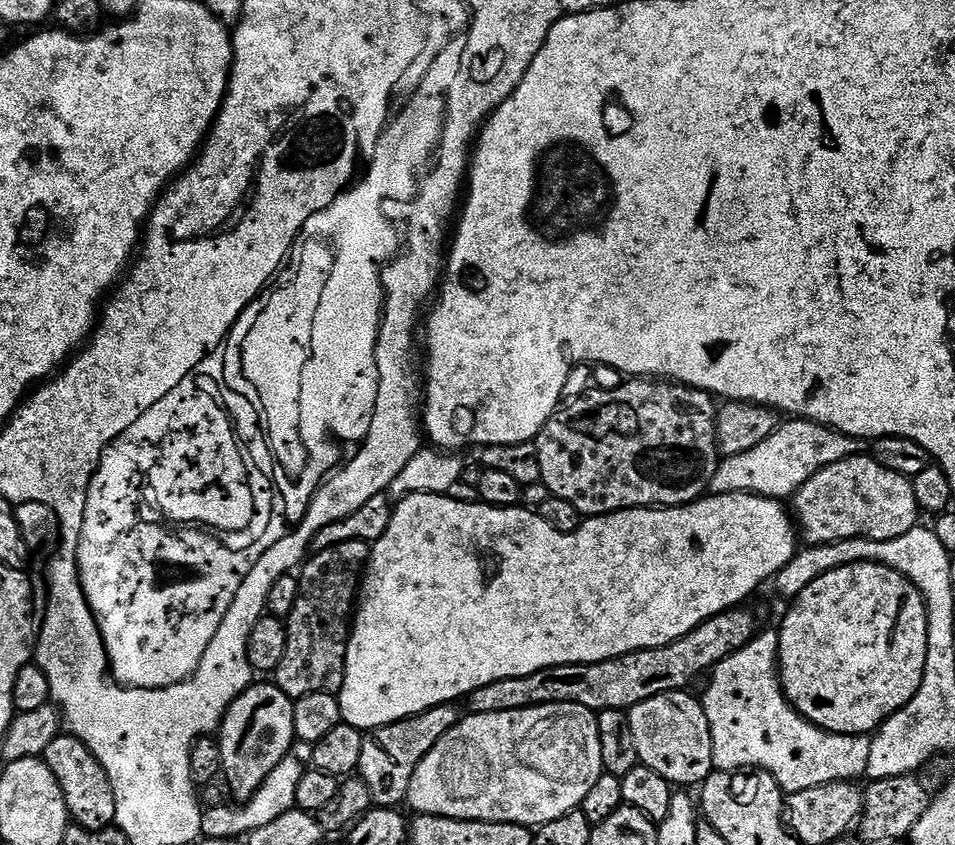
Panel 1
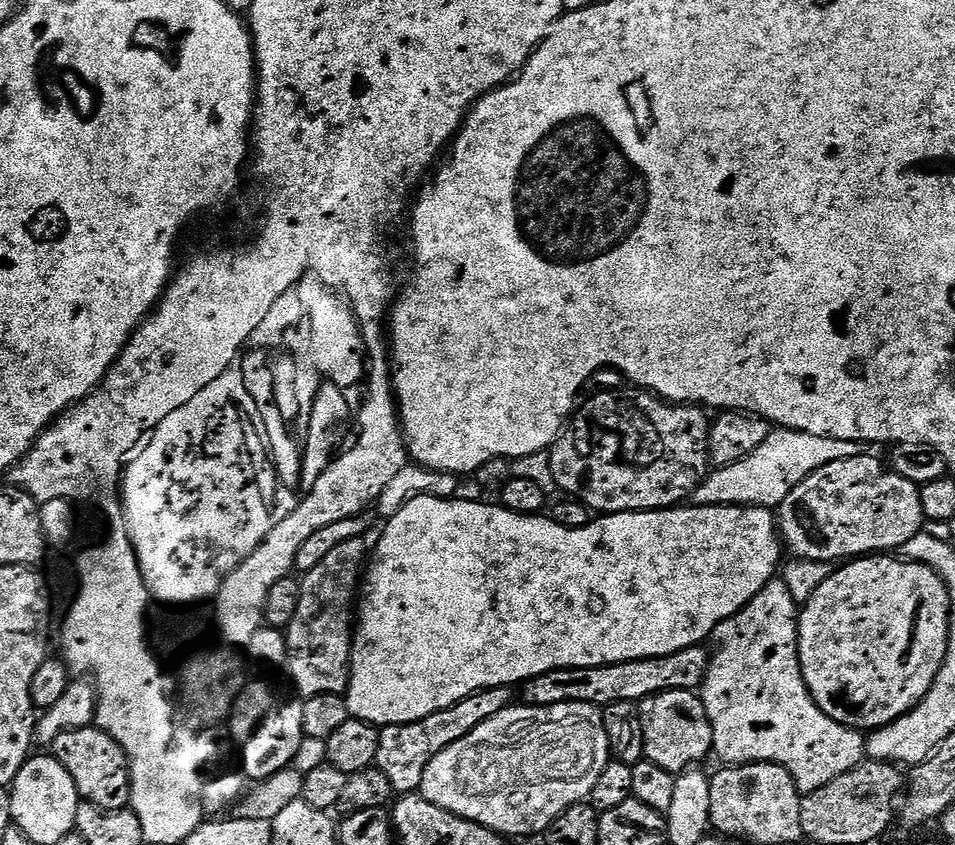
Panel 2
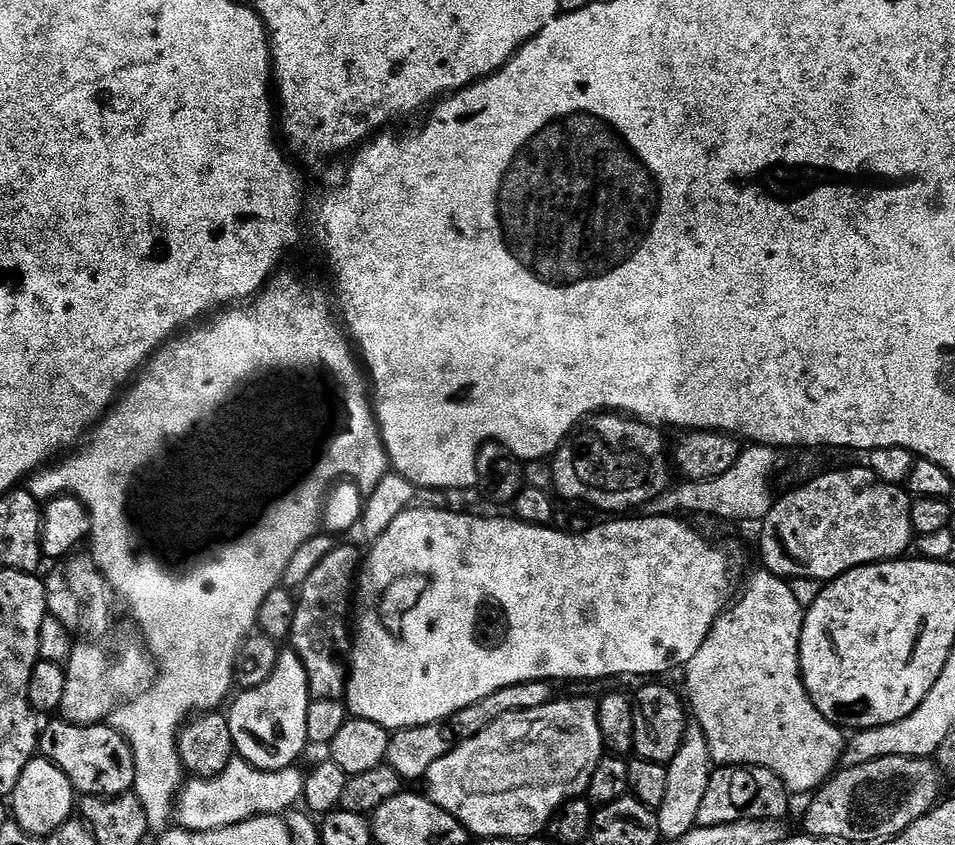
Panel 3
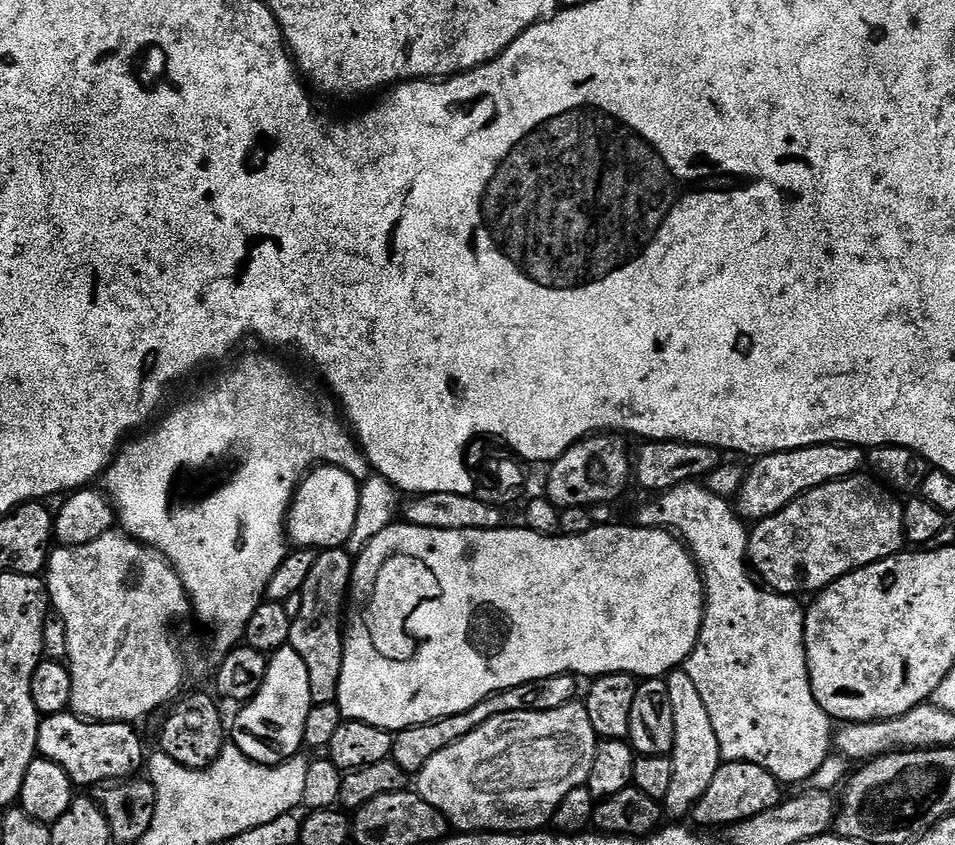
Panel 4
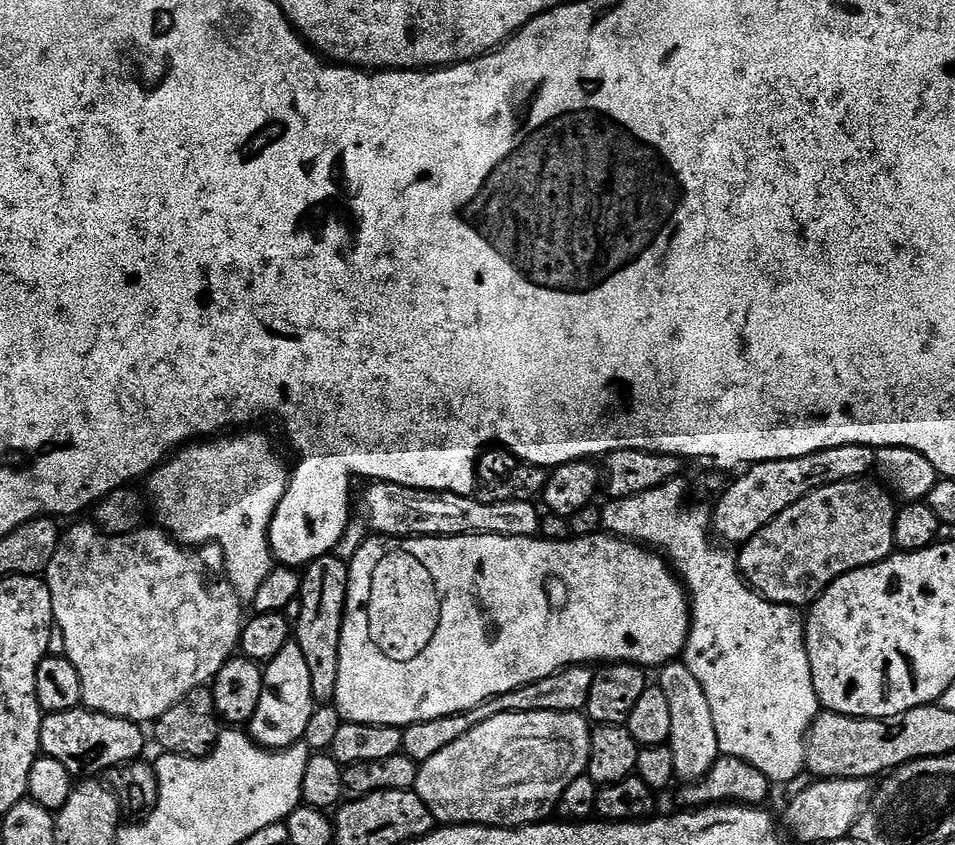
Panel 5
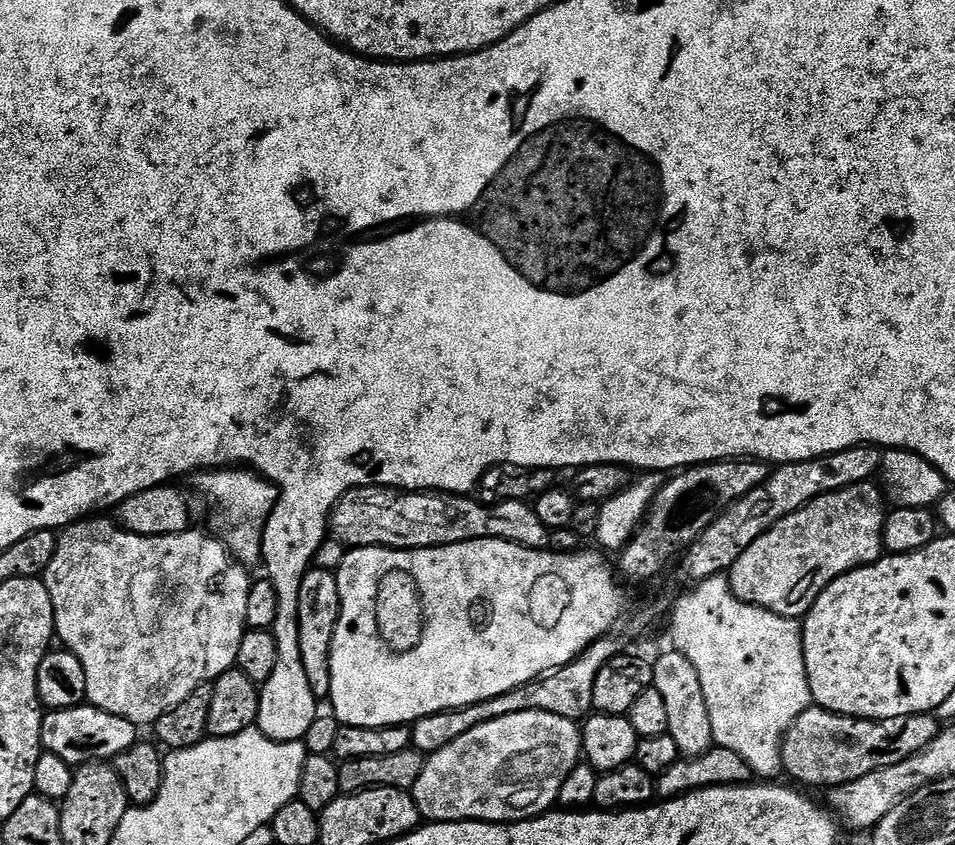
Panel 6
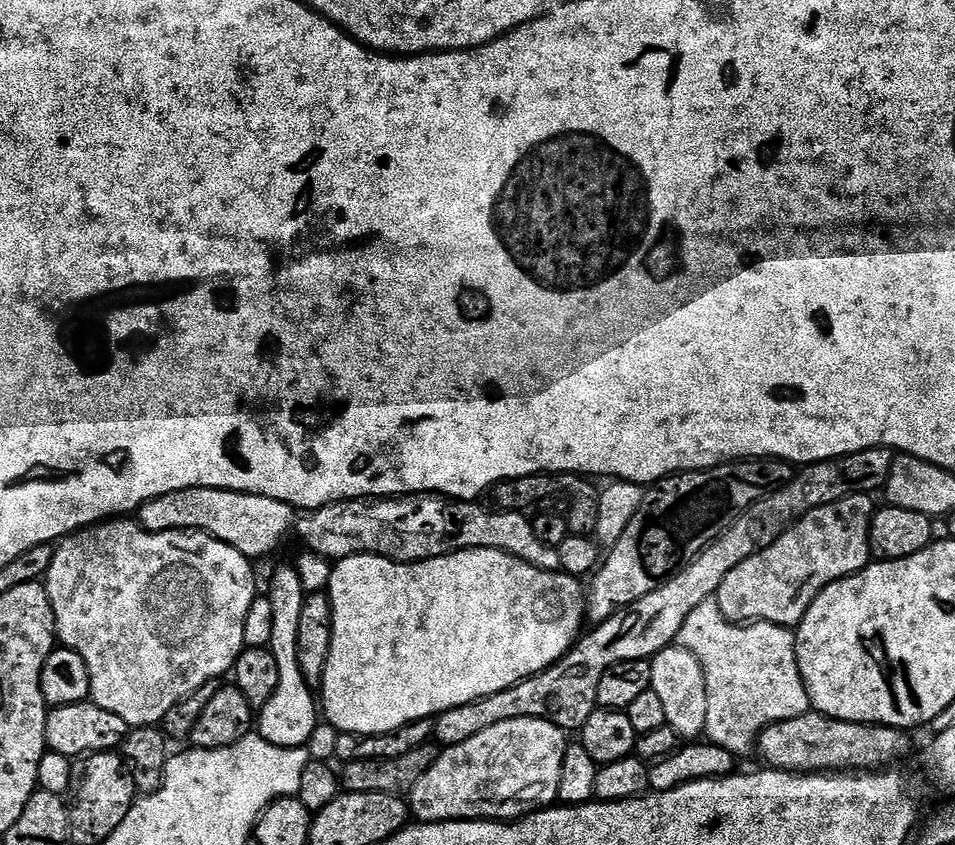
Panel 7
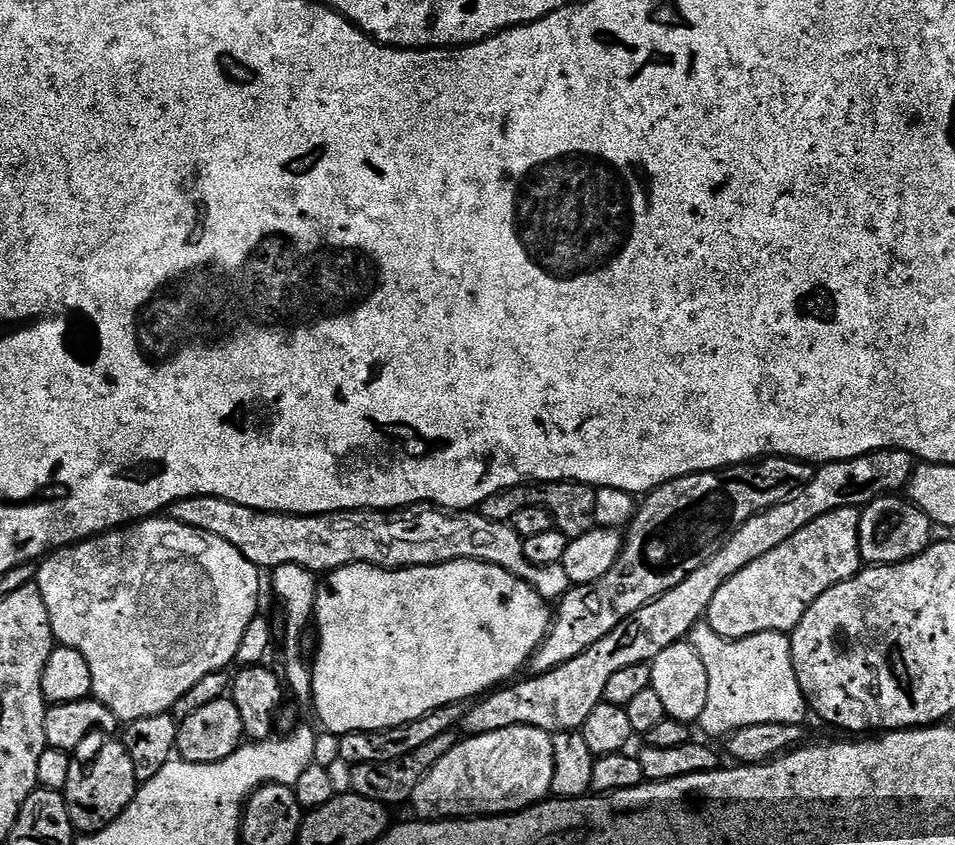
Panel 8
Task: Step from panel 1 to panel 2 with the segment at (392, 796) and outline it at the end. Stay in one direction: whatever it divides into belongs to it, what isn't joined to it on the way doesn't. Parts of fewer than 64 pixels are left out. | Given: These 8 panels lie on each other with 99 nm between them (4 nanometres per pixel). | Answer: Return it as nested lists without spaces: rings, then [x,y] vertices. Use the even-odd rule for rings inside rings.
[[[505,686],[502,688],[490,688],[482,692],[475,692],[462,702],[450,706],[441,712],[430,714],[421,720],[415,720],[409,724],[390,724],[380,732],[380,741],[376,750],[375,767],[389,778],[395,778],[399,772],[404,772],[407,768],[423,765],[425,762],[437,756],[443,748],[458,742],[482,722],[494,718],[513,700],[513,689]]]

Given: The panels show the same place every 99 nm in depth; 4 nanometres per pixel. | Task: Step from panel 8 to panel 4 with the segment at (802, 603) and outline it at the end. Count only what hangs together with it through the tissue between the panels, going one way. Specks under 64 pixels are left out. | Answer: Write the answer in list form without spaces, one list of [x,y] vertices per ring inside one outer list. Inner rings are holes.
[[[868,474],[847,476],[803,492],[778,514],[759,521],[751,529],[748,538],[748,559],[755,575],[771,591],[780,592],[784,596],[796,596],[800,592],[816,594],[830,587],[846,573],[865,568],[867,564],[885,560],[901,551],[906,544],[902,526],[903,513],[901,497],[879,480]]]

